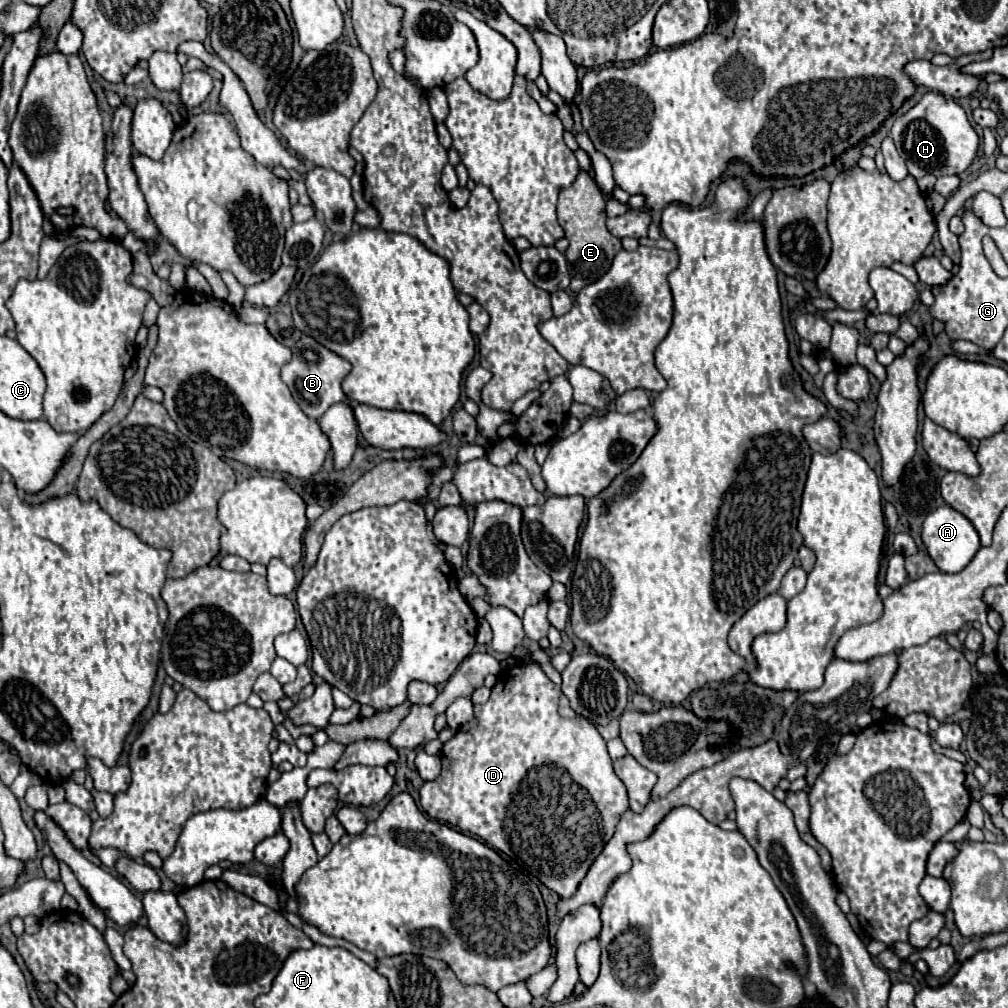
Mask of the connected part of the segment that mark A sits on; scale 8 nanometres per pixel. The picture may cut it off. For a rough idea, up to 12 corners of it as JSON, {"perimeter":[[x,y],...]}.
{"perimeter":[[946,504],[926,516],[922,542],[942,572],[980,548],[974,526]]}

